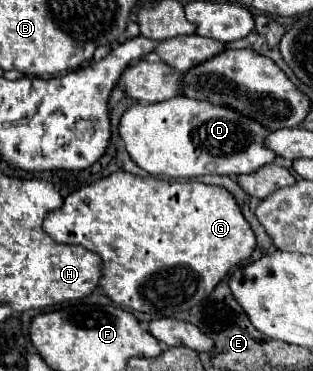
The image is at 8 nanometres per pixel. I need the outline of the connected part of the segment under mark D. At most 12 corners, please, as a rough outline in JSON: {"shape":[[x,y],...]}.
{"shape":[[184,94],[132,104],[120,136],[152,176],[252,174],[270,130]]}

